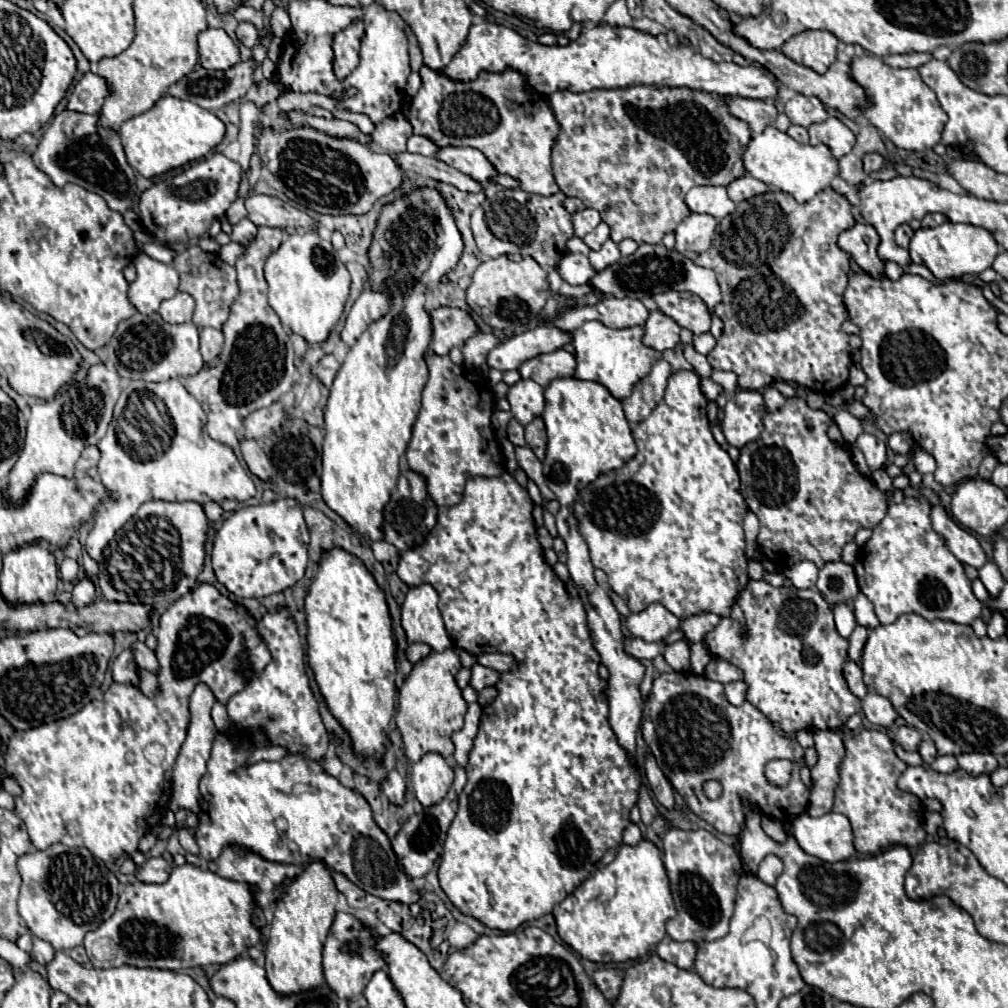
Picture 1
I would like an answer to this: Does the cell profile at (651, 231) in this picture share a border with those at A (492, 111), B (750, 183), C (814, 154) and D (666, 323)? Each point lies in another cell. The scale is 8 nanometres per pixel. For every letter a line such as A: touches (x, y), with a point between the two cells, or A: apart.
A: touches (553, 142)
B: touches (737, 178)
C: touches (742, 154)
D: apart

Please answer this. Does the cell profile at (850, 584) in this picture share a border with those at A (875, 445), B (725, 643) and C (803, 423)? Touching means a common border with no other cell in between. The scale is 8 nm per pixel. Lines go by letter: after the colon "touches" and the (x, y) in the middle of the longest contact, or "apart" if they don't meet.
A: apart
B: touches (823, 596)
C: touches (829, 561)

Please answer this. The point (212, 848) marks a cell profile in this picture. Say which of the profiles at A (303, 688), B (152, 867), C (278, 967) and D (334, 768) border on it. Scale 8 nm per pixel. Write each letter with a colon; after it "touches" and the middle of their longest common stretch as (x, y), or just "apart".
A: touches (303, 756)
B: apart
C: touches (321, 861)
D: touches (325, 770)

